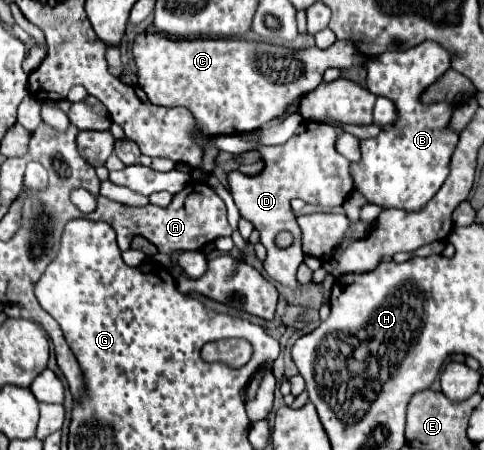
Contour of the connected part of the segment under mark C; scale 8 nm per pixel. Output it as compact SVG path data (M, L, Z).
M141 33L133 43L133 59L137 63L137 77L139 87L147 93L149 101L161 107L187 107L195 119L199 131L207 137L205 143L205 157L199 169L205 173L211 173L213 159L217 155L217 147L213 145L211 137L215 135L235 135L235 133L249 133L257 131L263 123L279 117L285 113L287 105L303 95L313 91L321 81L323 73L329 67L337 69L351 69L357 65L363 65L363 53L359 53L359 47L355 41L335 41L329 49L303 49L303 51L291 51L267 43L255 43L255 41L243 41L243 39L169 39L161 33Z

